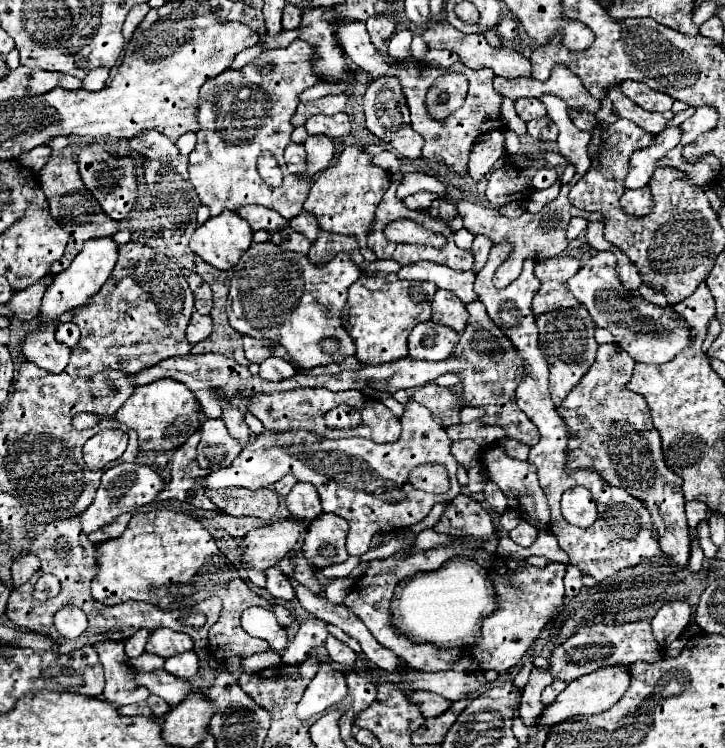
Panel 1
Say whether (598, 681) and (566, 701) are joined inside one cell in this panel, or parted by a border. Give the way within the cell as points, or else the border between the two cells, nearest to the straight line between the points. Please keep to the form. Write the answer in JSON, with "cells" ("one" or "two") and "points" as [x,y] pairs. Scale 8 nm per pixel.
{"cells":"one","points":[[583,686]]}

